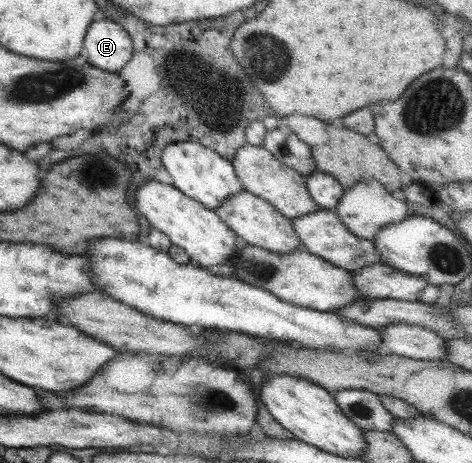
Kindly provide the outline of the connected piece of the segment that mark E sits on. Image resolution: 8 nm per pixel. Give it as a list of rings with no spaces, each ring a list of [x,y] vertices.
[[[94,21],[86,30],[79,53],[95,68],[117,72],[129,60],[134,44],[126,31],[112,21]]]

